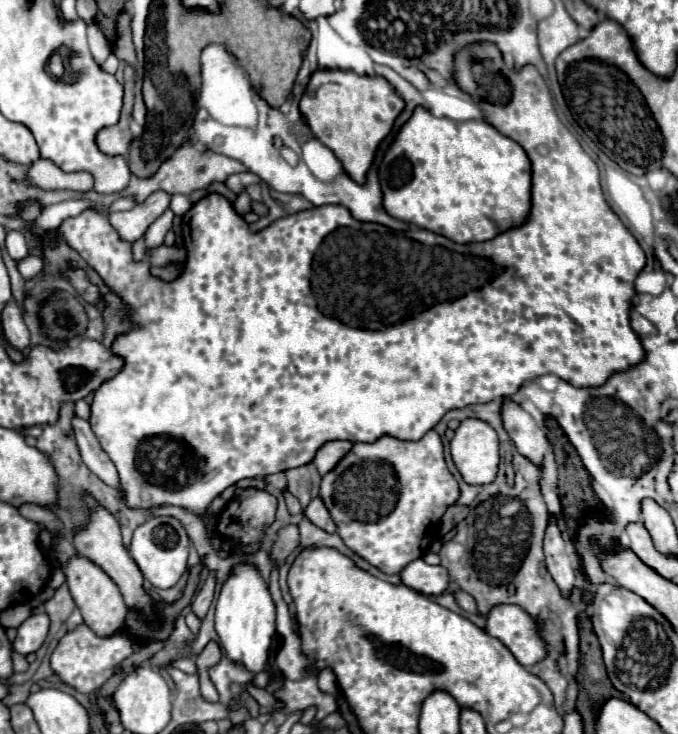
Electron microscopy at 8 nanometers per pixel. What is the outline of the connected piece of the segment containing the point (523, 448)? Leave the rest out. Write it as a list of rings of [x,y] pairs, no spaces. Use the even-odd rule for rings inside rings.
[[[514,401],[502,403],[502,423],[516,449],[536,465],[542,465],[548,451],[546,435],[538,429],[534,419]]]

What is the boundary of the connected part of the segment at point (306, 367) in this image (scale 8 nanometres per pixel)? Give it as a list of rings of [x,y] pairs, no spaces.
[[[480,43],[480,45],[472,45],[464,51],[460,51],[460,55],[456,55],[456,61],[460,61],[462,69],[460,69],[460,77],[456,79],[458,83],[478,83],[478,89],[476,89],[476,103],[478,107],[486,113],[488,117],[488,123],[494,125],[502,135],[518,141],[524,151],[528,153],[530,161],[532,161],[532,209],[530,209],[530,217],[528,221],[522,225],[522,227],[514,227],[512,231],[506,231],[502,235],[496,235],[494,239],[490,241],[484,241],[484,243],[468,243],[468,245],[458,245],[454,241],[450,241],[448,237],[444,235],[436,235],[432,231],[426,231],[426,229],[420,229],[416,225],[412,225],[412,229],[408,231],[394,231],[390,227],[384,227],[384,225],[378,225],[378,223],[362,223],[362,221],[356,221],[352,219],[350,211],[342,205],[324,205],[324,207],[312,207],[308,211],[300,211],[296,215],[288,215],[288,217],[282,217],[278,221],[274,221],[270,227],[262,229],[260,233],[252,233],[248,229],[248,223],[234,211],[232,203],[220,195],[220,193],[208,193],[206,197],[202,197],[198,203],[194,203],[194,207],[182,217],[182,237],[186,239],[186,251],[188,251],[188,265],[186,265],[186,271],[174,279],[172,283],[162,283],[160,279],[154,279],[150,273],[148,273],[148,265],[142,261],[142,263],[134,263],[132,261],[132,245],[130,243],[120,243],[120,237],[116,235],[116,231],[112,231],[112,225],[108,223],[106,215],[100,215],[96,211],[82,211],[78,217],[70,217],[66,219],[62,225],[60,225],[60,233],[64,235],[64,239],[68,241],[70,247],[74,247],[86,261],[90,267],[94,267],[102,277],[104,281],[130,305],[130,317],[132,321],[138,325],[136,331],[132,333],[126,333],[126,335],[118,335],[116,341],[112,343],[112,351],[116,351],[116,355],[124,355],[126,359],[126,365],[124,365],[124,371],[120,371],[120,375],[116,375],[116,379],[110,379],[108,383],[104,383],[104,387],[100,387],[100,391],[94,393],[94,401],[92,401],[92,407],[90,407],[90,425],[92,425],[92,431],[94,435],[98,437],[100,441],[100,447],[106,451],[106,455],[114,461],[116,469],[118,469],[118,477],[120,477],[120,493],[124,495],[124,503],[132,509],[156,509],[156,507],[166,507],[166,505],[174,505],[174,507],[184,507],[188,509],[190,513],[194,513],[196,517],[200,517],[204,521],[204,525],[208,525],[212,521],[212,513],[210,513],[210,505],[212,505],[212,499],[216,495],[220,495],[226,487],[230,485],[236,485],[240,479],[246,479],[246,477],[264,477],[264,475],[272,475],[272,473],[278,473],[278,471],[288,471],[292,467],[300,467],[300,465],[306,465],[314,459],[314,453],[326,443],[326,441],[334,441],[334,439],[346,439],[346,441],[364,441],[364,443],[374,443],[376,439],[380,439],[382,435],[392,435],[396,439],[404,439],[404,441],[418,441],[422,439],[422,435],[426,431],[430,431],[450,409],[462,409],[466,405],[472,405],[472,403],[488,403],[492,399],[498,399],[498,397],[510,397],[514,395],[526,381],[532,381],[532,379],[538,379],[542,375],[556,375],[564,381],[568,381],[570,385],[574,387],[602,387],[614,373],[624,373],[632,367],[636,367],[638,363],[642,363],[646,359],[646,353],[644,353],[644,347],[642,347],[642,341],[640,337],[634,333],[632,325],[630,325],[630,309],[632,309],[632,299],[636,295],[636,289],[634,289],[634,281],[636,277],[640,275],[640,271],[644,269],[646,265],[646,255],[642,251],[642,247],[638,245],[638,241],[634,239],[634,235],[622,225],[622,221],[618,219],[618,215],[608,207],[604,195],[602,195],[602,187],[600,187],[600,173],[598,173],[598,165],[592,161],[590,155],[584,153],[584,149],[580,147],[580,143],[576,141],[576,137],[562,125],[562,121],[558,119],[556,111],[554,111],[554,105],[552,105],[552,97],[550,97],[550,91],[544,83],[544,79],[540,77],[540,73],[536,71],[536,67],[522,67],[522,69],[512,69],[508,75],[502,75],[500,73],[500,57],[496,53],[494,47],[488,47],[488,43]]]

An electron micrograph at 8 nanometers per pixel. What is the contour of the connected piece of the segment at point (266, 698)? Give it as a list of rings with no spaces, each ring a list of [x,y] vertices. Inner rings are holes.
[[[248,685],[246,689],[248,689],[248,693],[250,693],[262,707],[276,707],[276,709],[282,709],[282,707],[284,707],[282,701],[274,699],[274,695],[270,695],[270,693],[264,691],[264,689],[256,689],[256,687],[252,687],[252,685]]]

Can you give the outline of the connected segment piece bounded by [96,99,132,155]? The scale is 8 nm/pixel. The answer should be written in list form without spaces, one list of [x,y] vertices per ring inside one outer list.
[[[132,99],[128,105],[124,101],[120,123],[104,127],[104,131],[100,131],[100,135],[96,137],[96,143],[100,143],[100,151],[104,151],[106,155],[128,155],[128,147],[132,143],[130,121],[132,121]]]

